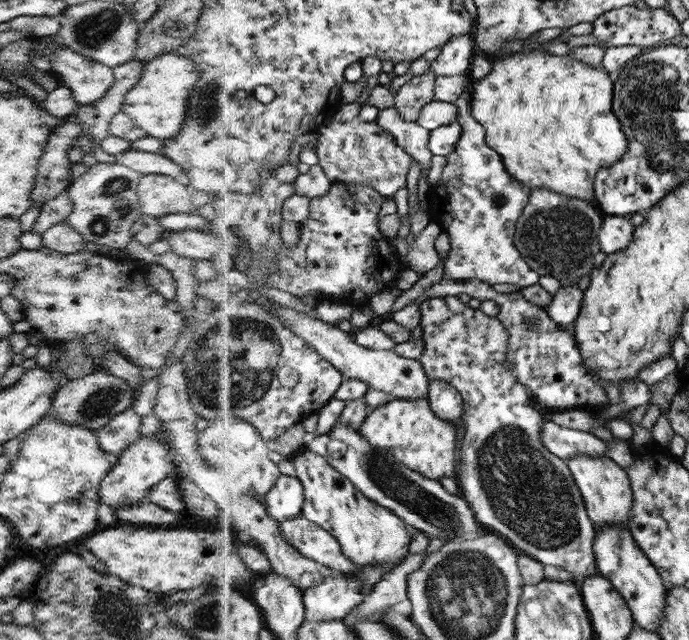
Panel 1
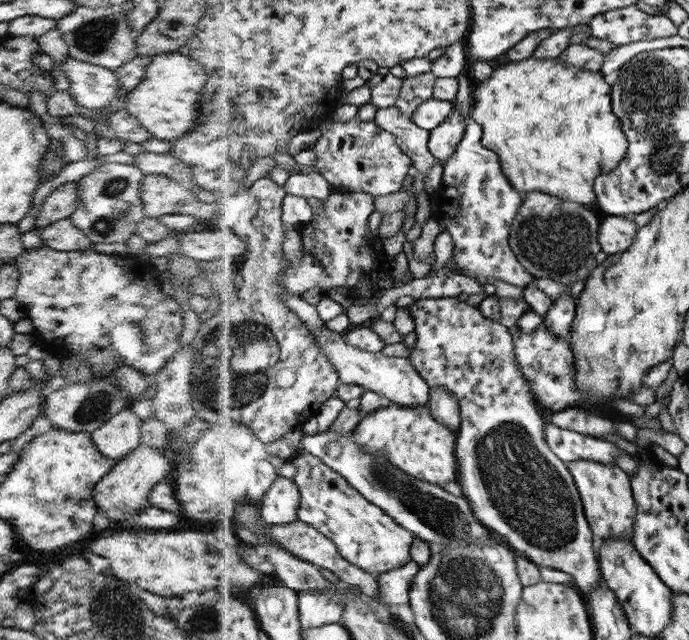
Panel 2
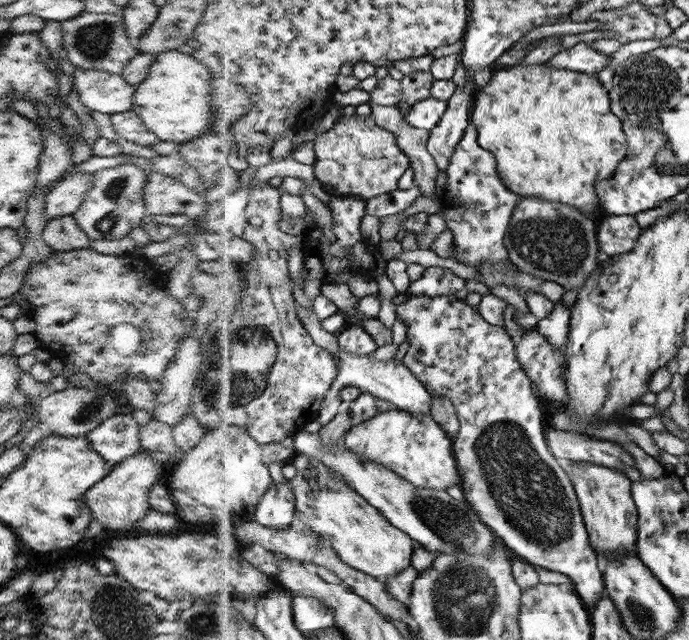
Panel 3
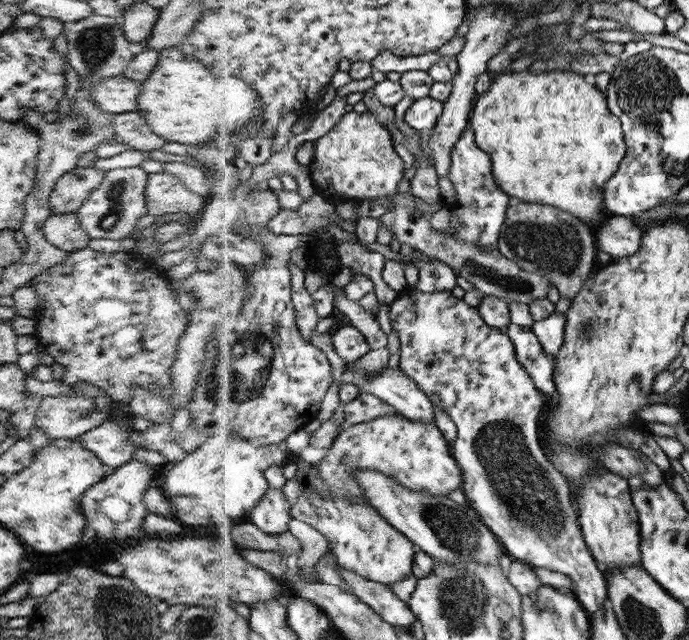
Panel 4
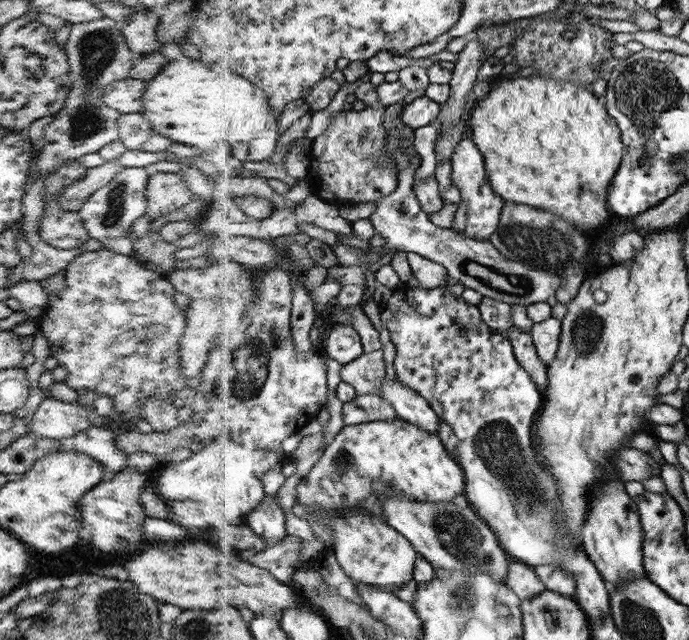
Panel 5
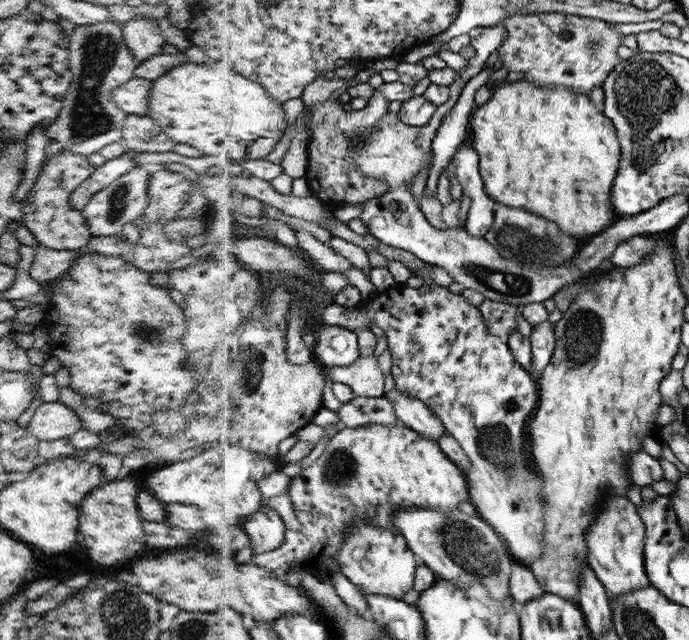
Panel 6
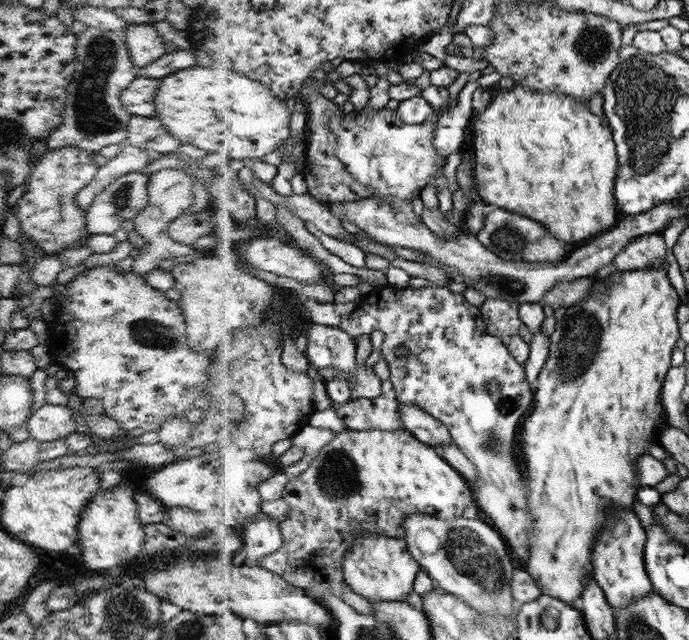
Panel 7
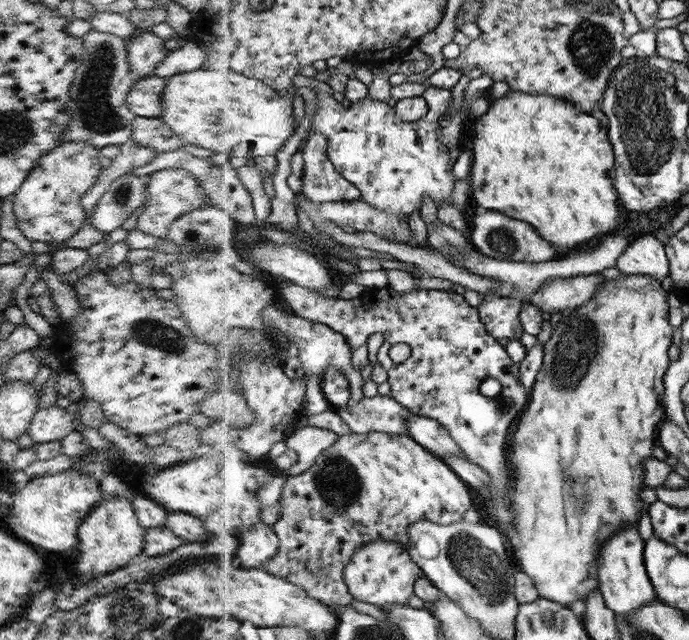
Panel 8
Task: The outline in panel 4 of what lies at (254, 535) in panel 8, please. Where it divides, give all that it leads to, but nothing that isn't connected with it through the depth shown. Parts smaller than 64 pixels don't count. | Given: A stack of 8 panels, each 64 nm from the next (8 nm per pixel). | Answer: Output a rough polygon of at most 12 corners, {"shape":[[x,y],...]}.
{"shape":[[271,488],[248,520],[268,534],[290,530],[294,505]]}

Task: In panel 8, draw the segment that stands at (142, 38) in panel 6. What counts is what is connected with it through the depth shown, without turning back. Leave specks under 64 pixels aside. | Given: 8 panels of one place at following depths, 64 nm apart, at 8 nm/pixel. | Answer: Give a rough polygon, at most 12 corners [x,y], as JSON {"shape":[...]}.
{"shape":[[140,30],[126,42],[136,78],[155,71],[169,50],[164,40]]}

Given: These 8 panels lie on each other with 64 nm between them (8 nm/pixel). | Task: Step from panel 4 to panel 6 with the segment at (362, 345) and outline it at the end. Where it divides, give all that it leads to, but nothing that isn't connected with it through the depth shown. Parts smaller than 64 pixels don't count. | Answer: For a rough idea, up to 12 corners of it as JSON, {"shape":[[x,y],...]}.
{"shape":[[322,325],[315,359],[326,368],[362,357],[359,334]]}

